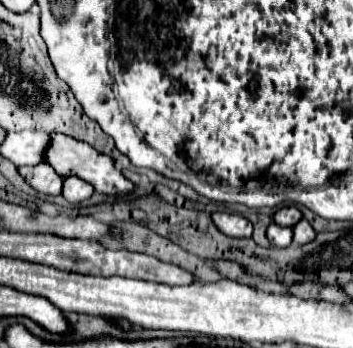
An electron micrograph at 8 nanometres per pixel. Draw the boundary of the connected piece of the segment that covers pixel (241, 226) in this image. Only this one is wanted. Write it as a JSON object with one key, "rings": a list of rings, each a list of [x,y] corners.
{"rings":[[[214,212],[212,222],[226,236],[232,236],[232,238],[250,238],[252,236],[252,222],[248,222],[242,216],[226,214],[226,212]]]}

